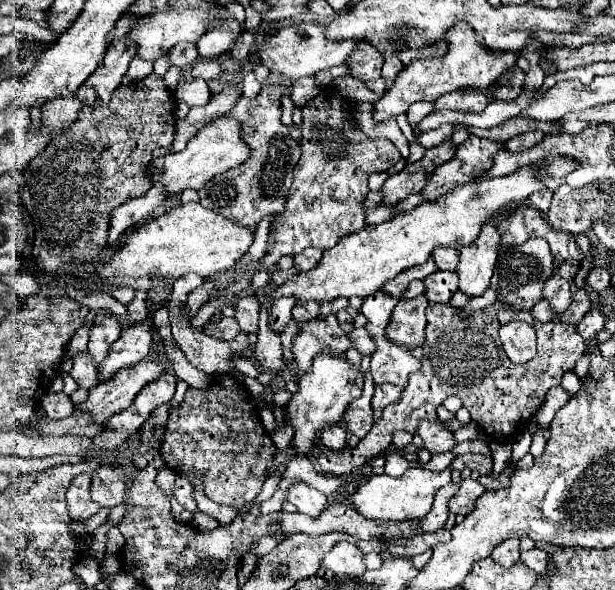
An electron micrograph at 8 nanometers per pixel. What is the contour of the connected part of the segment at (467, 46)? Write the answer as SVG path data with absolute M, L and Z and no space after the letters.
M457 23L445 35L447 53L435 59L413 59L395 79L395 85L375 103L375 121L397 117L405 113L409 105L417 101L437 101L443 93L461 87L485 87L495 83L505 71L511 71L517 63L519 51L493 51L487 45L479 45L471 25Z

